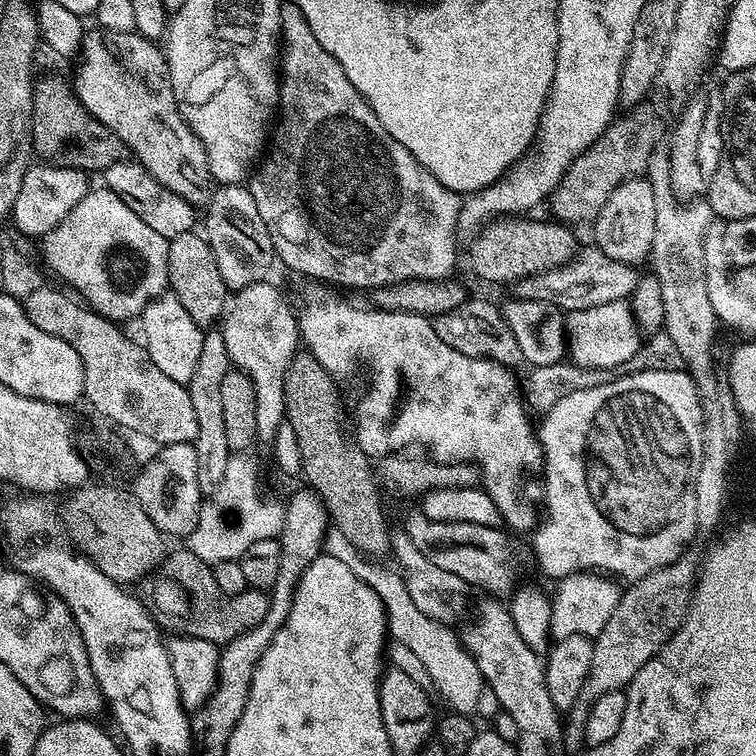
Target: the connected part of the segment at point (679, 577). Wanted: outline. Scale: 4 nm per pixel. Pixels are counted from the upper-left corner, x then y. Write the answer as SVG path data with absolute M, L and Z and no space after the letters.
M685 554L673 564L651 572L623 589L614 614L610 614L610 622L606 622L606 626L602 626L602 630L594 637L594 658L588 667L582 694L563 721L564 747L569 753L585 747L586 718L592 703L602 694L627 689L634 674L638 674L638 670L650 662L654 653L675 634L683 622L688 613L688 604L692 601L692 591L696 589L698 575L697 561L692 561L690 556Z

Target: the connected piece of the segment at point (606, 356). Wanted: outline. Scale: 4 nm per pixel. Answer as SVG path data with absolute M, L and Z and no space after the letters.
M628 300L606 302L606 306L594 306L586 310L569 312L566 316L566 348L571 363L578 367L616 367L638 354L642 345L642 333L632 313Z

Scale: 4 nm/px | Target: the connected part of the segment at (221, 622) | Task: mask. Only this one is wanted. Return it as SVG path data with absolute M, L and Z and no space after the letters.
M169 551L166 556L167 575L184 588L186 597L186 617L188 616L187 635L197 636L206 642L223 646L230 643L234 638L246 634L242 624L238 626L236 620L236 608L242 606L242 598L248 598L248 591L242 594L226 594L218 590L218 582L214 582L212 568L202 558L198 558L190 551Z

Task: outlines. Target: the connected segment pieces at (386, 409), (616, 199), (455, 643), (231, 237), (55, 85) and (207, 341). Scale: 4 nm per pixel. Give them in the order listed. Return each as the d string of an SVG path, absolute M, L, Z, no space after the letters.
M311 278L303 281L304 285L300 288L300 308L298 306L298 323L300 326L300 339L303 347L314 358L318 358L319 365L322 370L326 370L326 374L332 376L333 380L343 382L347 376L355 374L359 368L369 368L372 371L372 381L368 384L368 389L360 396L360 401L356 404L356 436L354 432L354 443L357 448L364 451L364 455L369 458L381 458L390 456L392 452L396 452L399 448L410 446L411 444L420 444L421 447L427 449L427 454L433 460L442 464L463 464L475 466L478 469L479 479L482 481L482 487L488 496L494 502L494 506L498 506L500 515L505 525L509 524L512 528L517 528L520 532L531 533L538 524L538 512L531 508L524 501L524 475L527 472L539 473L544 466L544 452L540 449L540 437L537 429L534 427L533 417L530 415L529 409L522 399L521 389L516 386L516 376L511 367L507 364L499 364L493 360L479 360L478 358L470 358L466 354L458 354L458 350L454 350L454 346L446 346L446 342L442 342L442 338L438 338L438 334L432 329L432 320L426 316L419 316L413 312L391 312L390 310L382 310L381 308L373 308L365 306L359 308L356 304L351 304L348 300L343 300L340 296L335 296L333 289L327 283L317 282Z
M647 178L627 180L606 198L606 206L596 215L594 229L596 228L595 247L602 250L614 262L626 262L633 266L647 261L652 254L654 242L654 190Z
M360 555L360 564L356 564L356 568L352 568L351 571L359 581L366 582L383 602L387 610L389 637L393 641L405 644L422 661L433 689L436 688L448 702L447 707L451 711L473 715L479 709L481 694L486 688L473 656L465 650L455 631L450 632L445 623L426 617L426 614L418 609L407 593L405 580L399 571L394 568L384 569L378 564L381 563L372 563L366 556Z
M221 184L213 191L206 211L208 213L202 216L202 232L210 250L214 250L214 262L218 262L222 282L235 290L265 279L272 268L272 260L274 264L274 249L270 230L266 230L266 222L262 222L262 214L258 214L252 191L244 184Z
M44 76L35 81L33 90L33 116L32 116L32 146L35 155L41 161L57 168L78 168L82 172L89 174L103 173L104 169L114 166L114 162L129 159L130 153L128 147L98 118L94 118L82 106L82 102L76 97L73 85L68 84L60 76Z
M220 330L205 331L202 354L198 354L198 366L194 366L194 374L186 385L190 394L190 402L194 406L194 414L198 418L198 434L194 443L198 454L198 486L204 494L216 491L222 482L222 474L226 474L226 462L230 455L222 415L222 378L226 378L229 370L230 361L226 354L223 332Z

